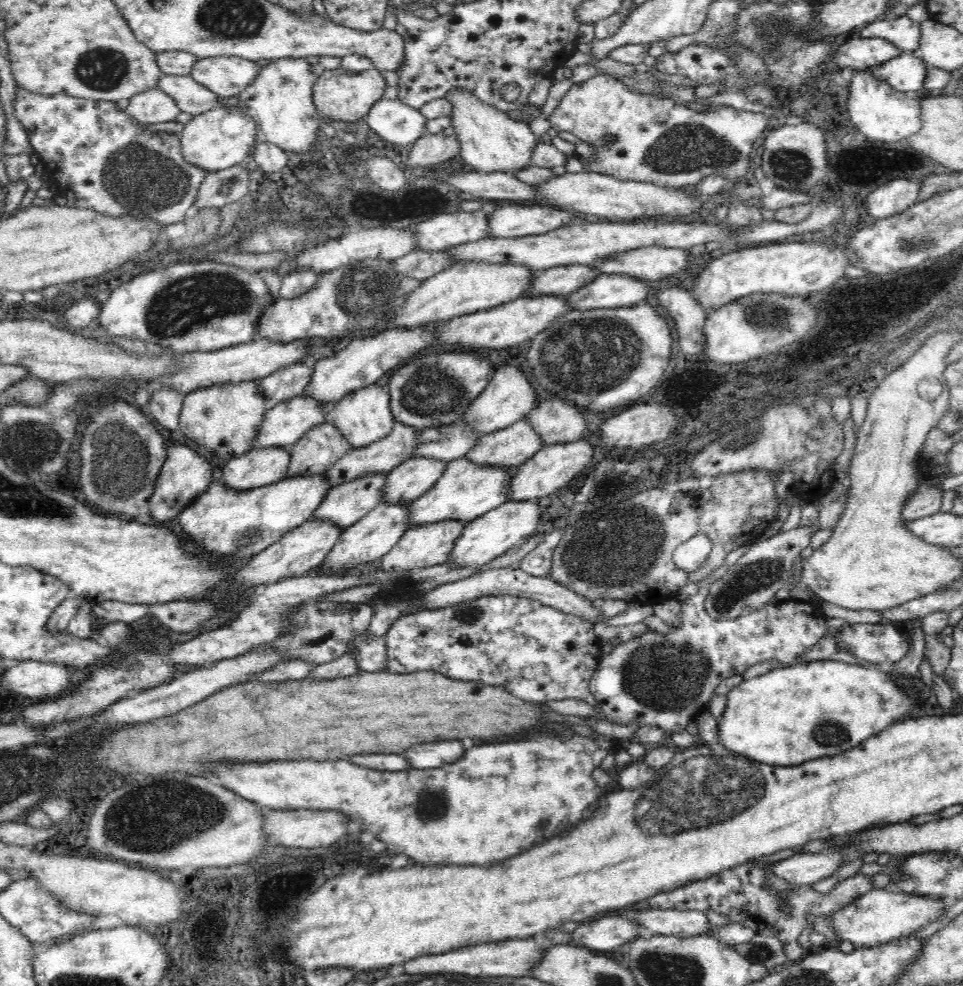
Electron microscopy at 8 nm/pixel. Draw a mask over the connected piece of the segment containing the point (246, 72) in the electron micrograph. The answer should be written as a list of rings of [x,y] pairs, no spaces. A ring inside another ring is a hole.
[[[217,56],[198,59],[189,75],[218,97],[230,98],[240,95],[261,68],[254,60]]]

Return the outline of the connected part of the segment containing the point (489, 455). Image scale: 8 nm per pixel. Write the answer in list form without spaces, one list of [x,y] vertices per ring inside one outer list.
[[[524,417],[502,430],[481,435],[478,445],[466,454],[465,460],[481,466],[518,468],[544,446],[530,419]]]

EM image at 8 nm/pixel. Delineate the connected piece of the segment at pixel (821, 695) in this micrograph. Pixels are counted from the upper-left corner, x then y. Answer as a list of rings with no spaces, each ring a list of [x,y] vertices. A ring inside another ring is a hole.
[[[832,659],[794,663],[781,666],[760,676],[744,680],[727,694],[723,719],[718,724],[719,740],[734,753],[769,765],[792,767],[806,760],[824,756],[836,756],[868,738],[876,736],[890,724],[908,719],[908,714],[923,703],[924,697],[908,694],[898,686],[897,676],[886,674],[878,668],[866,668],[860,664],[834,662]]]

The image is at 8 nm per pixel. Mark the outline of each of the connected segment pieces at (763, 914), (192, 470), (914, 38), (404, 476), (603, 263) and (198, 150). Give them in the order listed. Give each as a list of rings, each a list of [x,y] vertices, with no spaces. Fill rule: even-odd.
[[[742,863],[734,868],[722,871],[687,884],[686,886],[650,897],[647,902],[650,909],[678,909],[681,911],[702,911],[714,910],[714,912],[727,916],[733,923],[740,923],[757,934],[776,937],[784,943],[784,949],[788,964],[788,969],[792,962],[798,963],[804,958],[804,951],[801,948],[798,938],[806,928],[808,928],[808,912],[815,912],[817,916],[814,923],[814,932],[822,934],[830,940],[837,938],[834,925],[831,922],[830,914],[842,910],[842,906],[852,904],[860,895],[866,894],[872,889],[872,877],[864,873],[856,873],[854,876],[839,882],[828,892],[822,894],[812,890],[810,886],[802,886],[799,889],[786,890],[779,888],[778,892],[774,889],[766,888],[766,874],[770,868],[766,864]],[[784,893],[788,899],[790,910],[781,910],[781,898],[779,894]]]
[[[169,441],[167,446],[168,456],[162,466],[160,475],[154,487],[154,492],[150,496],[150,515],[158,522],[170,520],[174,516],[179,516],[193,500],[201,495],[212,482],[212,466],[204,456],[200,456],[196,450],[192,450],[186,444],[173,443]]]
[[[907,15],[875,20],[859,28],[859,38],[882,38],[900,48],[900,52],[912,54],[920,46],[921,24]]]
[[[418,456],[410,458],[387,477],[386,487],[382,492],[384,504],[412,504],[424,496],[446,472],[447,463]]]
[[[646,246],[598,260],[590,267],[598,274],[622,274],[650,282],[680,274],[690,264],[690,254],[694,252],[682,248]]]
[[[220,106],[194,116],[180,133],[180,146],[186,161],[213,173],[239,165],[250,154],[256,140],[257,120],[238,107]]]

